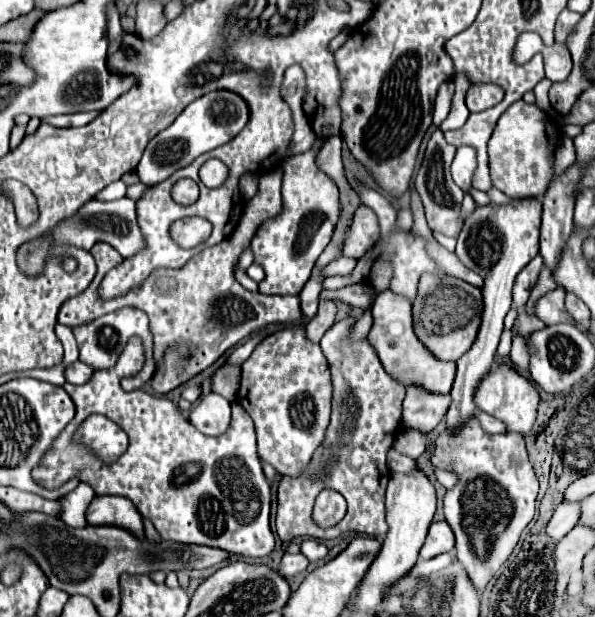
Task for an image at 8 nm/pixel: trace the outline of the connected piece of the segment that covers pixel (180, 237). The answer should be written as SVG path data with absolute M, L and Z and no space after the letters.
M185 217L185 219L175 221L169 233L179 247L191 249L207 241L207 237L211 235L211 223L203 217Z

